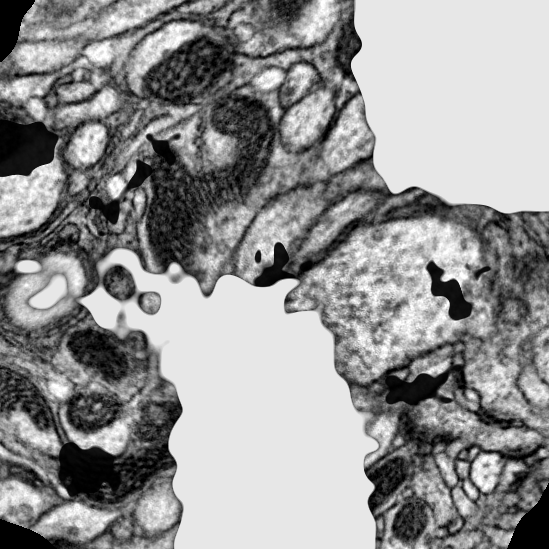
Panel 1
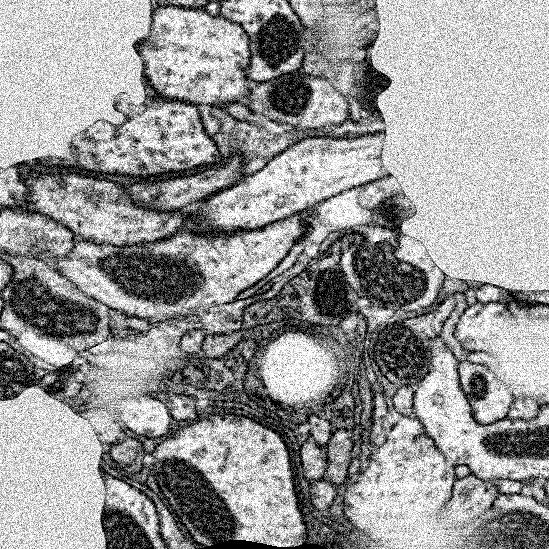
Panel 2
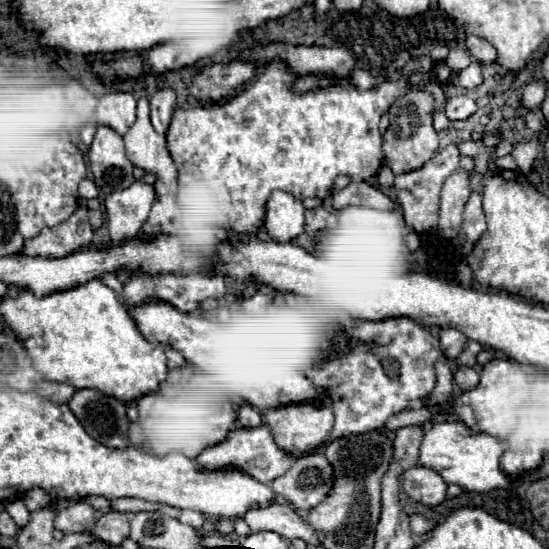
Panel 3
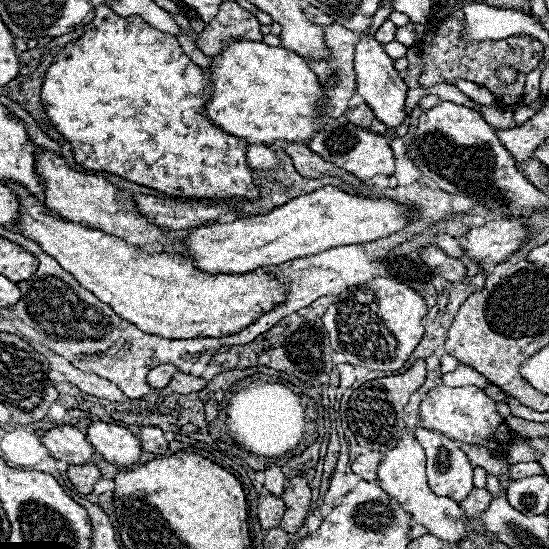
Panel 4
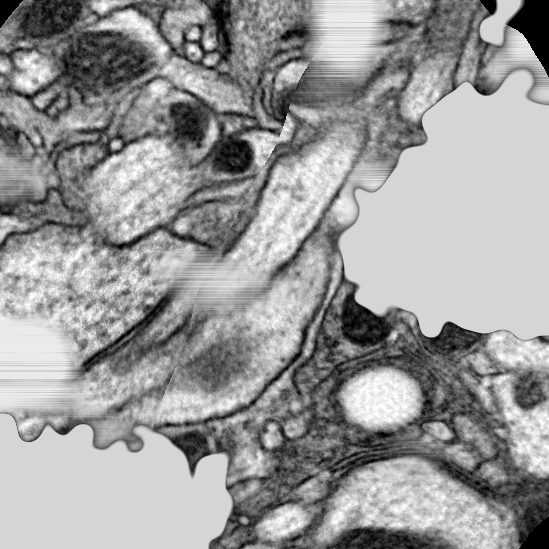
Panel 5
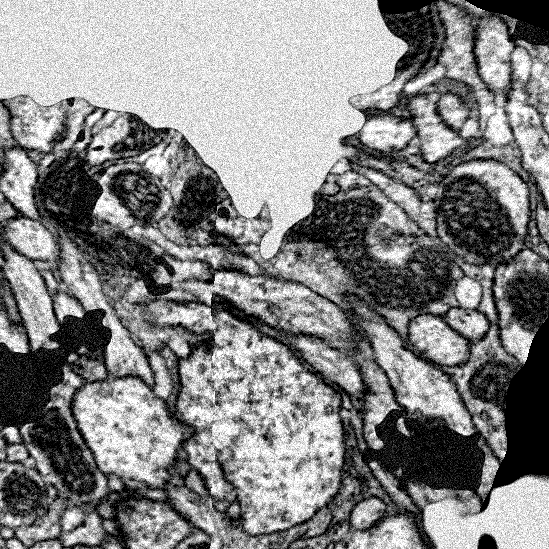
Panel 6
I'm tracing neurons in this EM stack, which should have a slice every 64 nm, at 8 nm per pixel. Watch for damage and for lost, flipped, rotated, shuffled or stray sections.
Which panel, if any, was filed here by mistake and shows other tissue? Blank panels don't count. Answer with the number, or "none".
3

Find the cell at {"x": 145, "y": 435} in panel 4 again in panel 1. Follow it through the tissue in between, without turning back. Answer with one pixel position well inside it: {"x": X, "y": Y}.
{"x": 77, "y": 181}

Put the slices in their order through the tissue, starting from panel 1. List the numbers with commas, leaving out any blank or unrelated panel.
1, 6, 4, 5, 2

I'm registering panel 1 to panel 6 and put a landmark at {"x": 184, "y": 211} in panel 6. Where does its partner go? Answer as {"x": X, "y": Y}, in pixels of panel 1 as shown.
{"x": 109, "y": 366}

